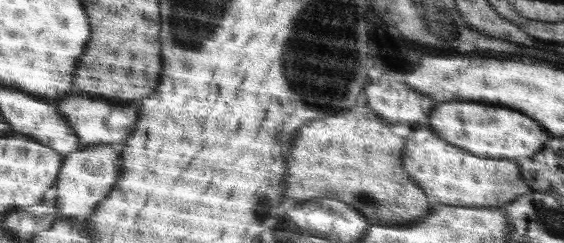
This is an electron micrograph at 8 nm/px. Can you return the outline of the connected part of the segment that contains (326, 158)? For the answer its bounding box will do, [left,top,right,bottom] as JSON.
[284,104,432,225]

